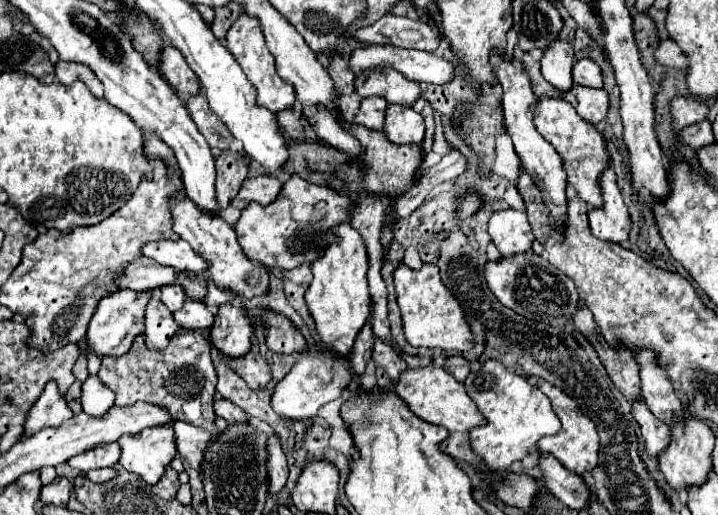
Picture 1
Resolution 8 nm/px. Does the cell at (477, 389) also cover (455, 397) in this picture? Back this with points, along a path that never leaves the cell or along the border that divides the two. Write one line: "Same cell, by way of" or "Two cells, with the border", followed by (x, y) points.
Two cells, with the border (464, 382), (468, 397), (474, 401), (478, 411), (485, 419), (485, 425), (474, 427), (468, 433), (470, 449), (476, 457), (481, 459), (480, 468)

